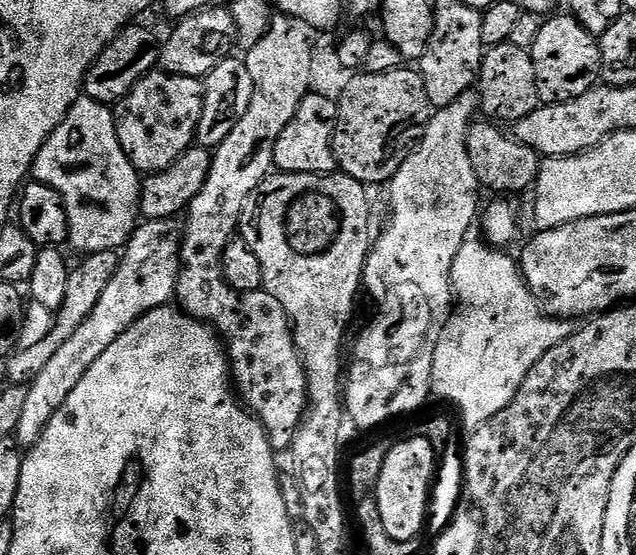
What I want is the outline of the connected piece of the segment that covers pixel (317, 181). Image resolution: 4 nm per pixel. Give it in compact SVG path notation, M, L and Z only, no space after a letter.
M272 173L267 176L261 185L247 199L243 215L239 219L238 234L247 242L249 249L257 253L257 261L261 261L261 273L263 274L262 290L268 291L285 309L288 320L293 328L295 348L299 351L299 357L303 361L303 367L307 371L308 380L315 381L318 375L324 375L327 379L340 378L341 363L339 367L339 354L343 351L343 334L351 323L351 314L355 311L355 298L365 283L365 268L367 257L371 254L373 246L373 231L371 235L371 199L367 196L368 188L358 183L353 177L342 173L329 175L289 175L286 173Z

